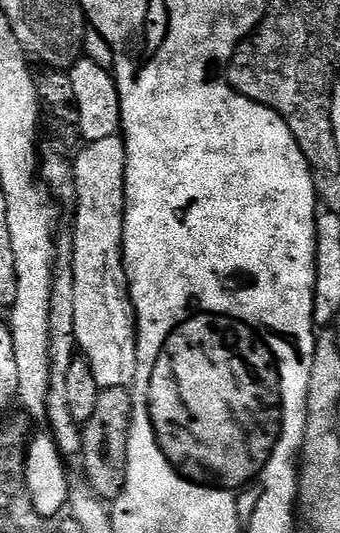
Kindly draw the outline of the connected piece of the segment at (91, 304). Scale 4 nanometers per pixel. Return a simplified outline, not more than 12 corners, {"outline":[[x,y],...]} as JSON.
{"outline":[[126,142],[72,161],[74,340],[99,390],[133,386]]}

